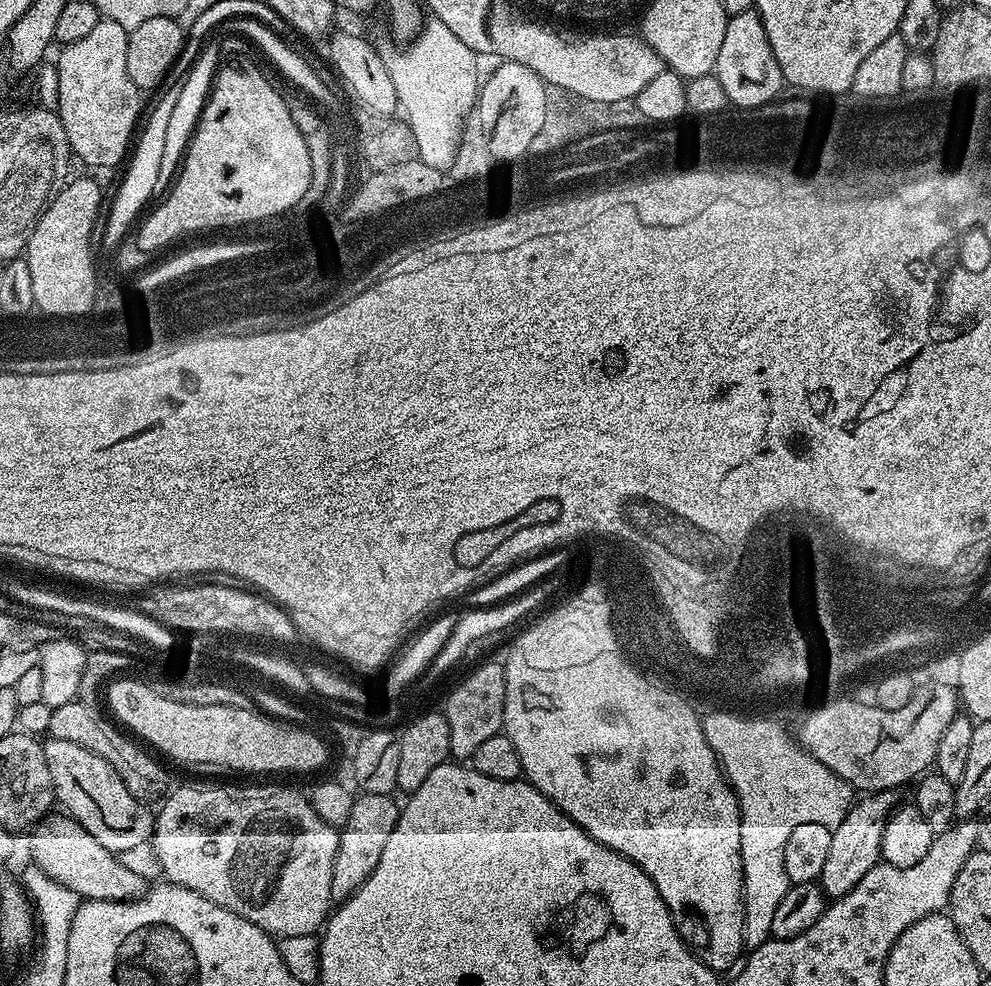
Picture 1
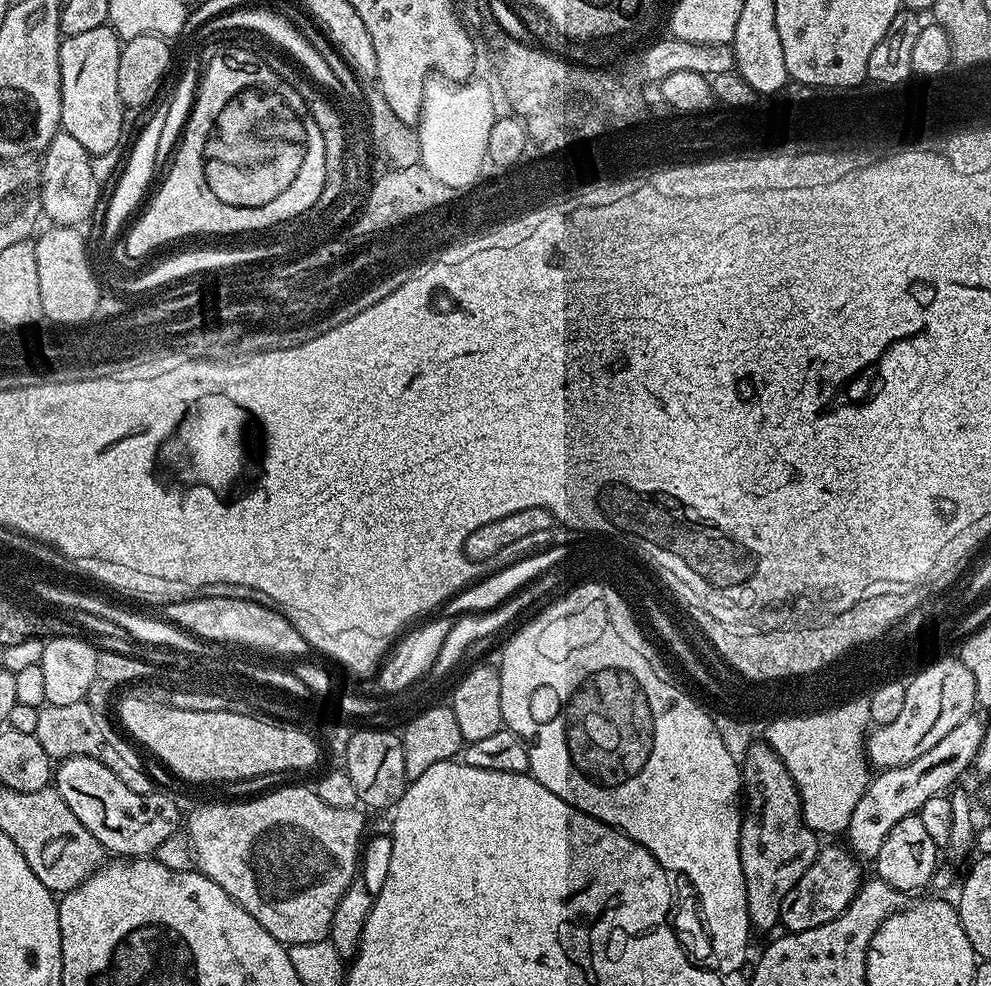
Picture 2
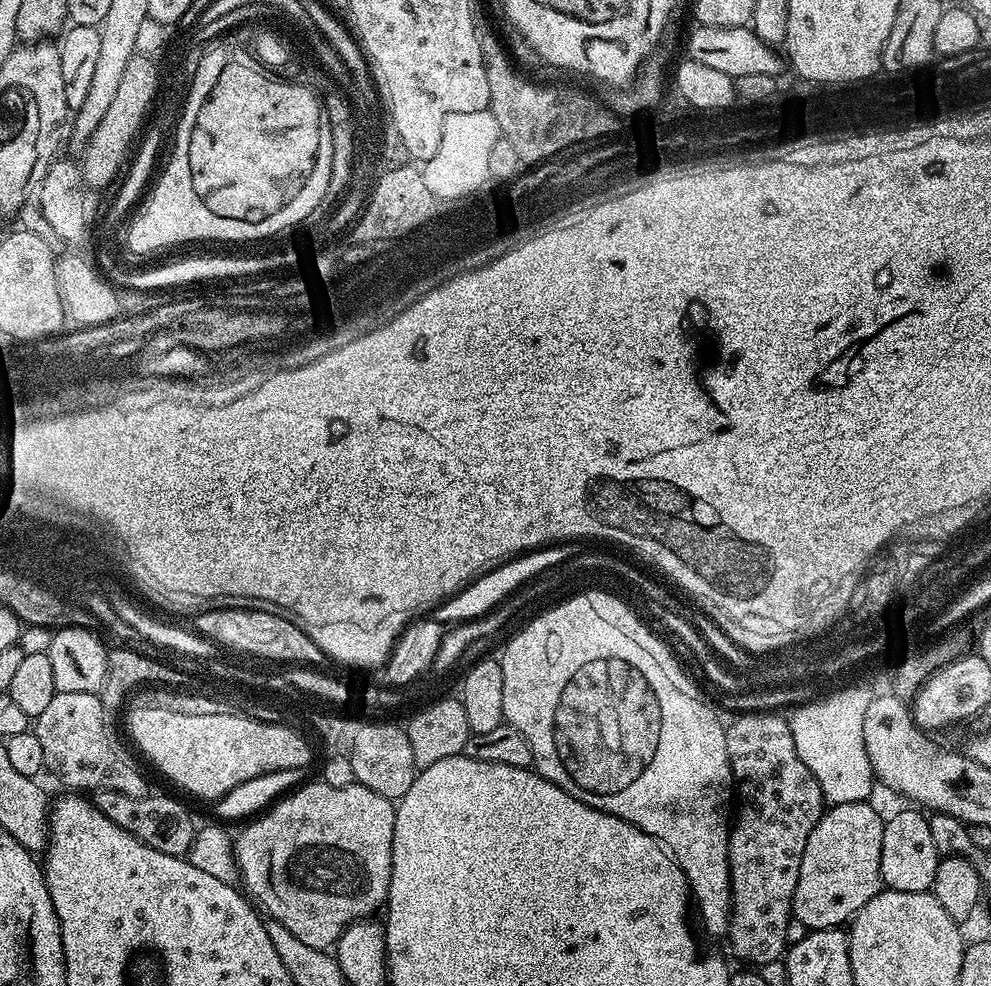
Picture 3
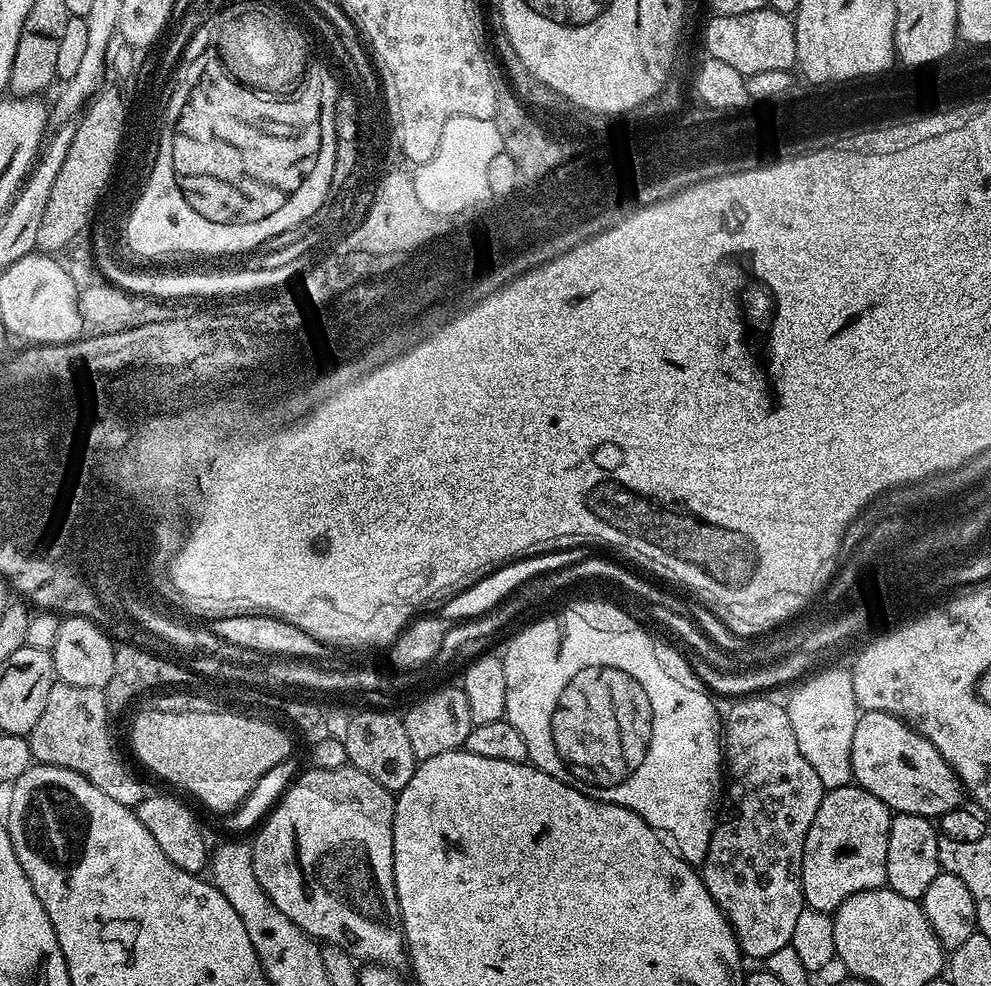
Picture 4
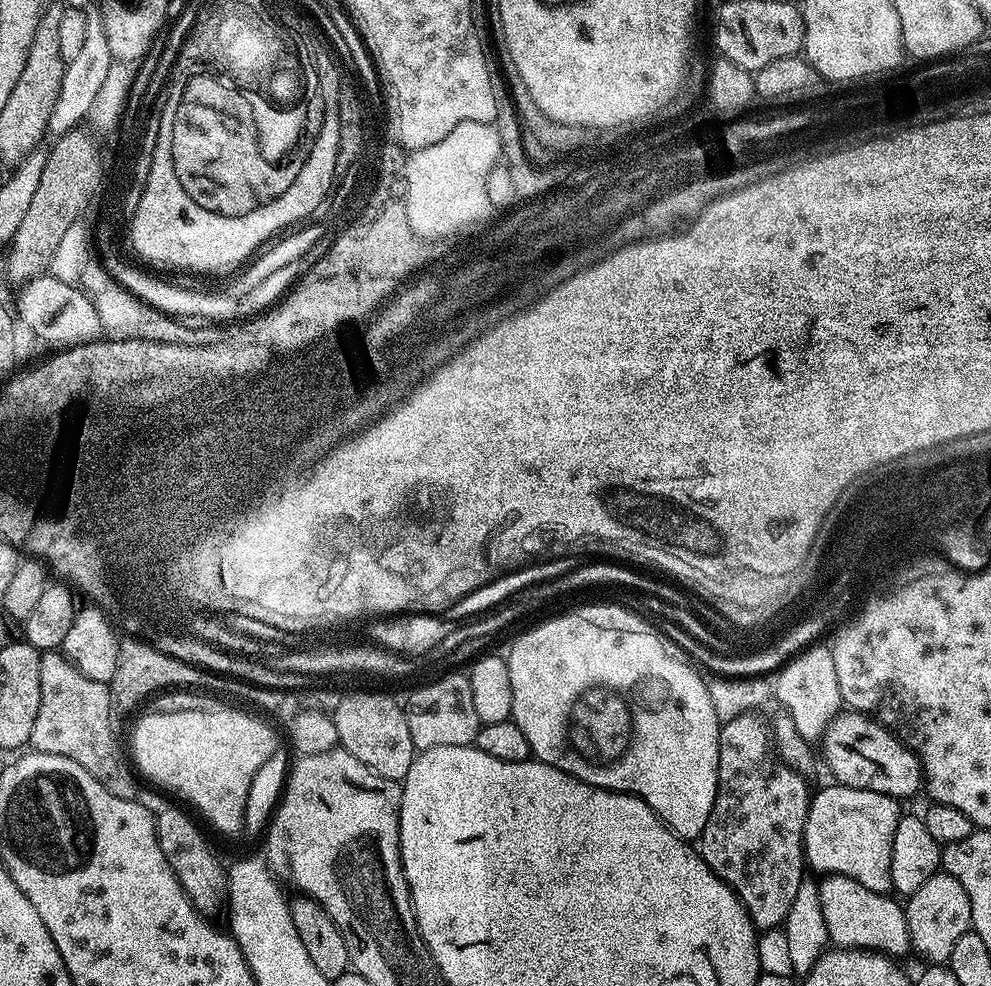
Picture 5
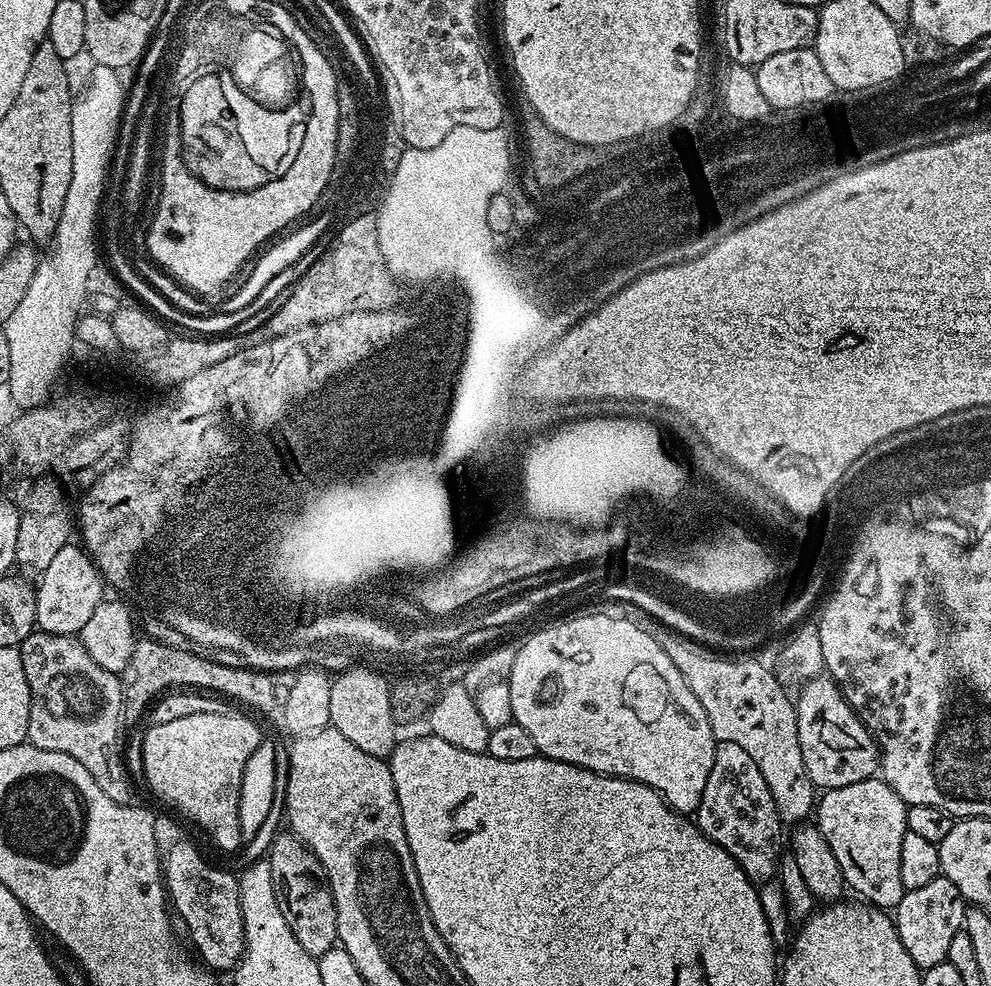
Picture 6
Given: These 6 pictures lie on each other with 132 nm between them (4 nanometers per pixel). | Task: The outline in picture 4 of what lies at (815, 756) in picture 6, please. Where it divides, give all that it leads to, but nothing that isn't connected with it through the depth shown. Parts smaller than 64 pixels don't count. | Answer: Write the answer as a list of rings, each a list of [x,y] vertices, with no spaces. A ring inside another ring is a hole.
[[[864,712],[857,719],[854,740],[850,746],[850,762],[853,781],[870,794],[874,794],[874,798],[881,800],[896,814],[905,812],[915,816],[939,818],[942,814],[961,807],[966,796],[956,772],[948,765],[946,758],[942,758],[942,754],[934,750],[930,741],[924,736],[919,736],[911,724],[885,712]]]

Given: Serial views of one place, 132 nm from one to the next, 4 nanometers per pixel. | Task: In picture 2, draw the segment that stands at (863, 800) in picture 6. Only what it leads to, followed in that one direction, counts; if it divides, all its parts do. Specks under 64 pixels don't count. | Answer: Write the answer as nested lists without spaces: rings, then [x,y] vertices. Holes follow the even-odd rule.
[[[821,847],[810,870],[806,870],[806,874],[798,878],[794,890],[786,894],[780,911],[780,924],[786,926],[788,932],[801,932],[814,930],[814,926],[822,926],[826,922],[836,920],[838,914],[842,914],[842,910],[850,906],[854,894],[861,886],[860,867],[861,861],[853,856],[847,847]]]

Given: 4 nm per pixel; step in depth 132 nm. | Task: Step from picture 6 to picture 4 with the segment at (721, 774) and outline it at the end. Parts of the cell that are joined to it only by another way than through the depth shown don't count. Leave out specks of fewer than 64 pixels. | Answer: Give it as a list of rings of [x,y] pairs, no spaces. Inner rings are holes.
[[[753,694],[733,699],[729,703],[732,705],[729,706],[728,713],[726,711],[723,713],[722,760],[726,765],[726,807],[723,809],[722,819],[717,823],[714,834],[710,838],[708,853],[702,865],[702,875],[706,890],[710,890],[710,898],[714,898],[714,902],[720,907],[722,914],[730,922],[741,953],[749,961],[752,959],[760,960],[760,962],[767,961],[768,956],[774,954],[775,951],[789,947],[791,934],[794,932],[794,926],[797,925],[798,916],[806,908],[804,892],[800,888],[802,886],[802,858],[804,857],[804,847],[806,846],[806,834],[814,822],[814,814],[818,814],[818,806],[822,802],[826,791],[822,786],[822,778],[818,778],[814,766],[810,766],[810,762],[806,762],[806,758],[802,758],[802,750],[798,750],[798,738],[794,738],[794,726],[790,726],[790,714],[787,707],[781,701],[779,704],[778,701],[767,700],[767,698],[769,697],[764,694]]]

